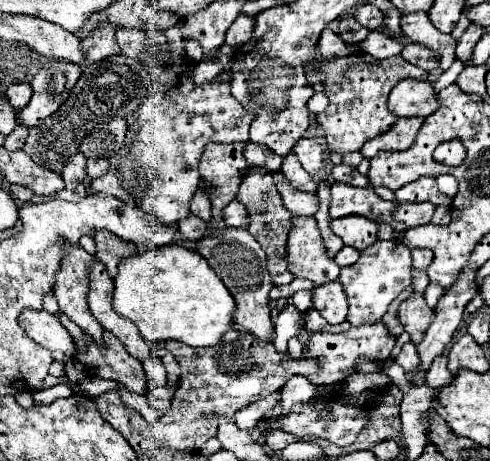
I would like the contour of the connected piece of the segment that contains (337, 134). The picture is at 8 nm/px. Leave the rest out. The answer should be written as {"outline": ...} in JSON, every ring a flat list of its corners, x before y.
{"outline":[[365,52,351,54,347,58,335,58,321,68,321,80,325,82,325,94,329,96,329,106,321,114,317,114,317,122,323,128,329,152,347,154,359,150,367,140,385,134,393,128,397,116,387,108,387,96,395,84,403,78,426,80,427,72,409,64,403,56,391,56,385,60,377,60]]}

